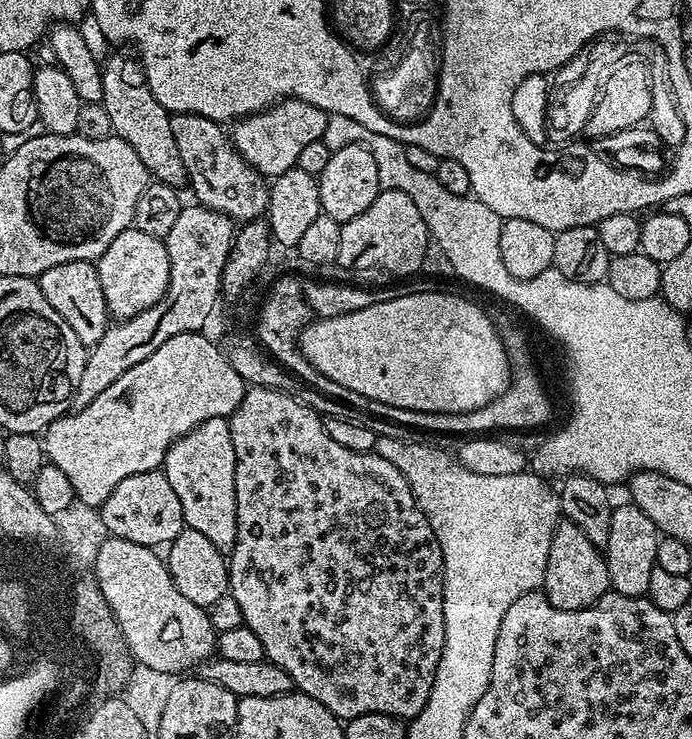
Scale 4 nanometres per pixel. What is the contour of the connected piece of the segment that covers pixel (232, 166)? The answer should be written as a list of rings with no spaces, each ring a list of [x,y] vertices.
[[[173,112],[170,115],[170,130],[176,139],[178,154],[182,154],[182,164],[186,166],[188,175],[187,183],[192,184],[192,192],[197,201],[205,204],[208,208],[218,210],[222,214],[229,216],[233,222],[247,222],[263,217],[268,210],[268,189],[269,181],[260,175],[258,170],[254,170],[252,164],[248,164],[236,153],[232,146],[229,135],[224,132],[219,123],[202,114],[193,112]]]

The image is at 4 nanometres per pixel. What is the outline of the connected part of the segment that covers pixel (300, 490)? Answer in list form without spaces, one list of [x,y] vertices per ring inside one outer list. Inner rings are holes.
[[[249,387],[245,391],[240,405],[235,408],[231,416],[227,417],[227,422],[230,426],[230,438],[234,442],[234,458],[236,459],[236,541],[232,547],[234,554],[227,557],[228,586],[231,596],[236,599],[238,606],[242,606],[243,625],[258,636],[258,641],[262,642],[265,657],[271,664],[276,664],[282,670],[286,670],[286,674],[290,674],[293,685],[299,691],[303,692],[305,696],[322,702],[322,706],[326,706],[326,710],[333,712],[341,721],[347,722],[371,712],[401,718],[417,716],[426,706],[427,699],[430,698],[431,686],[435,680],[435,672],[438,670],[438,662],[442,658],[442,650],[444,649],[444,559],[440,553],[434,530],[422,514],[422,510],[416,505],[416,499],[406,482],[406,478],[402,478],[400,471],[390,462],[386,462],[386,458],[376,455],[375,451],[352,452],[346,446],[334,442],[334,438],[330,438],[330,434],[326,434],[324,420],[318,413],[278,390]]]

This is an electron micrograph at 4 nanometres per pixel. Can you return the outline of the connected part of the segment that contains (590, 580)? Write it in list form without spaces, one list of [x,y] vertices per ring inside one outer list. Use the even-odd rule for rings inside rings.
[[[561,523],[550,542],[550,558],[546,562],[546,574],[542,589],[545,598],[558,610],[582,610],[592,604],[597,604],[609,591],[609,588],[608,564],[604,561],[603,551],[594,547],[576,524]]]

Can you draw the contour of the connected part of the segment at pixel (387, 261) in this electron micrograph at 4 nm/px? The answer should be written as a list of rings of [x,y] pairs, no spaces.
[[[393,188],[381,190],[358,218],[350,218],[340,229],[342,246],[338,246],[336,264],[356,272],[372,272],[377,268],[399,278],[411,277],[419,273],[416,271],[423,266],[430,245],[428,227],[422,214],[418,214],[418,206],[414,206],[414,198]]]

